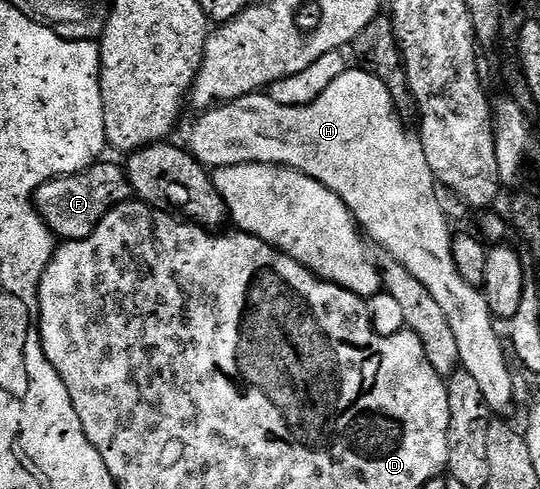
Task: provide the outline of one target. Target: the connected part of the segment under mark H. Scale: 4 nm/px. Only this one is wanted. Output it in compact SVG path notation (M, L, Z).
M348 69L344 73L340 73L340 77L336 77L336 81L332 81L332 85L328 85L328 89L324 89L324 93L320 93L320 97L316 97L316 101L312 101L303 107L289 107L288 105L280 105L276 101L270 99L269 94L255 93L245 95L243 99L237 99L231 103L224 103L210 110L201 112L197 116L198 120L194 123L194 128L190 131L190 143L188 142L188 150L190 154L195 155L202 164L208 169L217 169L227 167L228 165L240 165L241 163L274 163L278 167L291 167L300 173L304 173L308 177L312 177L316 181L320 181L320 185L324 185L328 189L332 189L340 197L340 201L344 201L354 218L358 220L358 226L371 240L375 239L380 243L391 255L390 257L397 263L404 265L406 269L422 285L428 289L428 293L432 293L432 297L440 305L440 310L444 313L444 317L448 317L448 325L452 328L452 333L456 336L456 349L460 349L460 357L458 358L461 370L472 373L473 379L480 384L480 390L484 393L484 397L488 400L491 412L506 413L510 406L514 403L514 375L510 372L510 367L506 364L506 351L504 339L498 336L498 331L494 328L496 324L495 316L490 314L490 306L486 300L485 294L479 288L473 287L468 281L460 275L456 261L453 260L453 238L452 223L446 218L441 211L439 202L436 201L434 184L436 182L432 169L428 165L428 157L424 157L424 145L421 138L417 134L414 135L408 128L402 124L402 119L398 116L398 111L394 108L394 95L391 84L385 83L380 77L376 77L370 71L365 69Z

